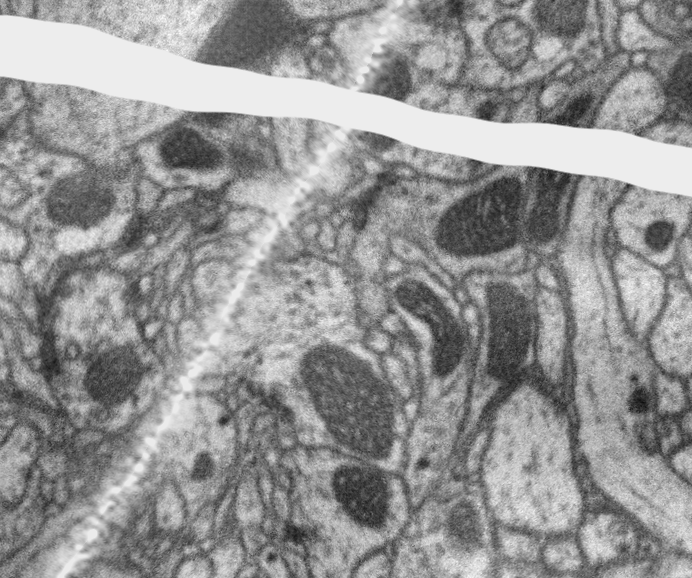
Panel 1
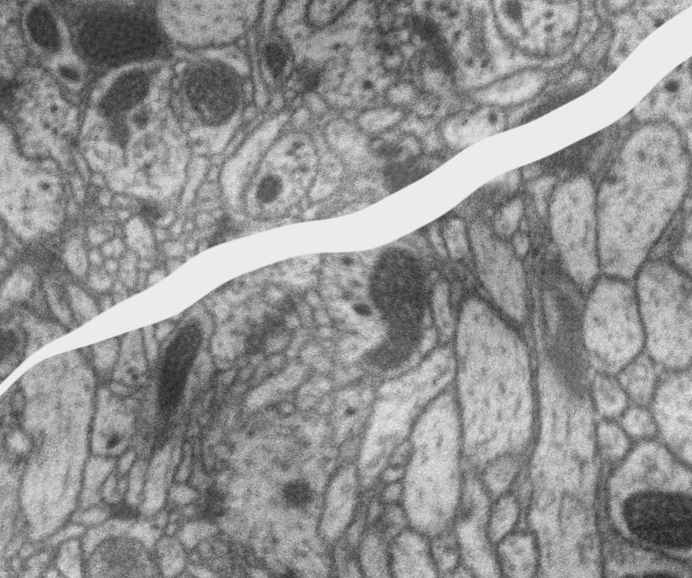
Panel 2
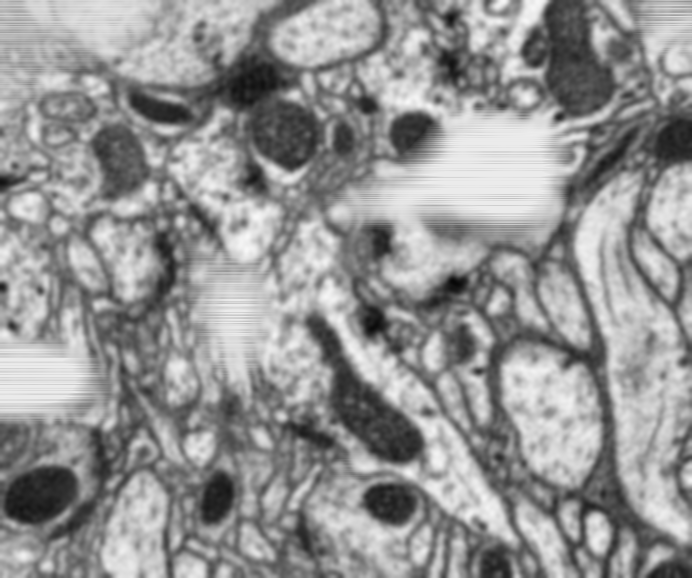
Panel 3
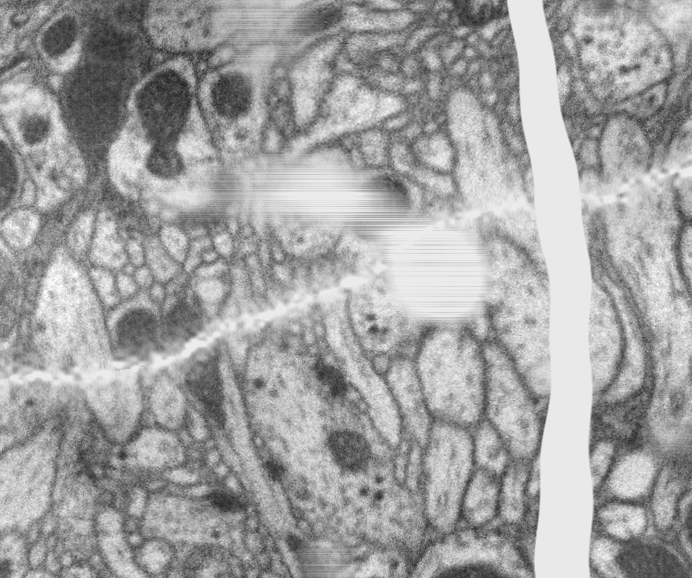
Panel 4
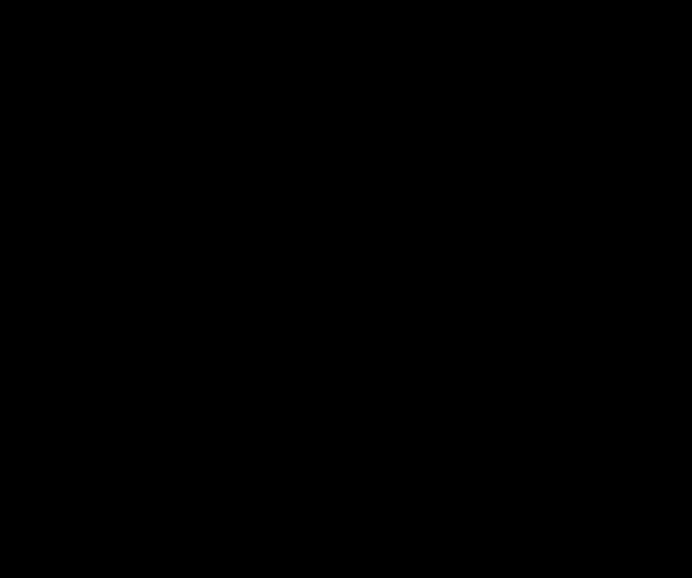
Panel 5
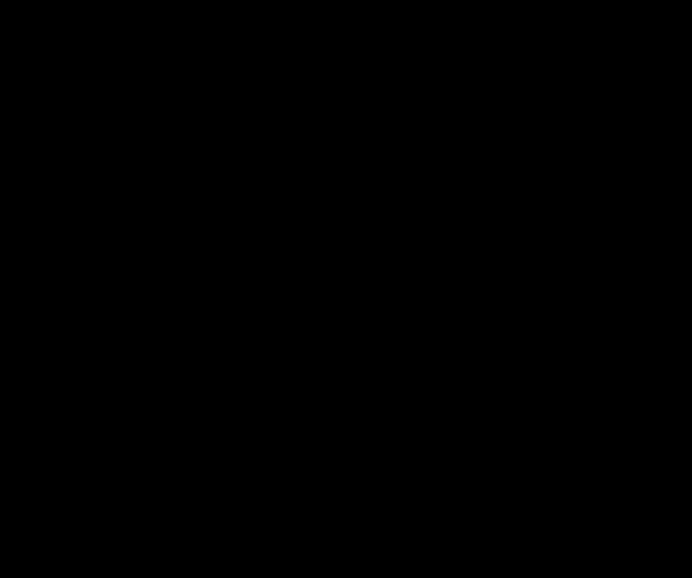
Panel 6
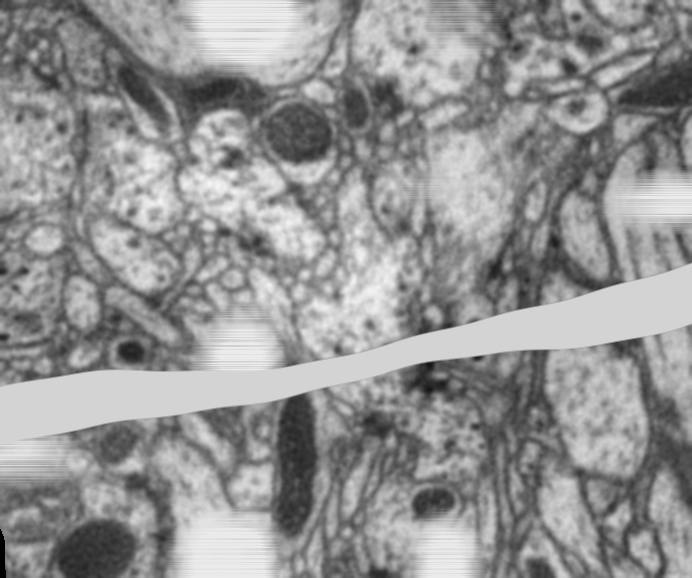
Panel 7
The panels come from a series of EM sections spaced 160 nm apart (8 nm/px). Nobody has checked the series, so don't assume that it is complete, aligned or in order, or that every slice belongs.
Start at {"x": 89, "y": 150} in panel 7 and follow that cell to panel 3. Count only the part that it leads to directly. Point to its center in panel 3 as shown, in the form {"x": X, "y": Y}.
{"x": 111, "y": 170}

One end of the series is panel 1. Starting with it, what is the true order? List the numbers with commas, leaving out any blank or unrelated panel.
1, 3, 7, 2, 4

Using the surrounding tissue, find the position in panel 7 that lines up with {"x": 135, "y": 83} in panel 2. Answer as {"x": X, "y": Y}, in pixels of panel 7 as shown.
{"x": 217, "y": 124}

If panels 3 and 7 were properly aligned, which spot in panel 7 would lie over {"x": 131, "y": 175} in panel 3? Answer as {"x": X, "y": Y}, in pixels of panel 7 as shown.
{"x": 152, "y": 198}

